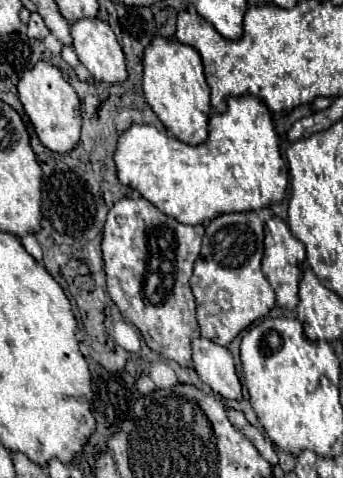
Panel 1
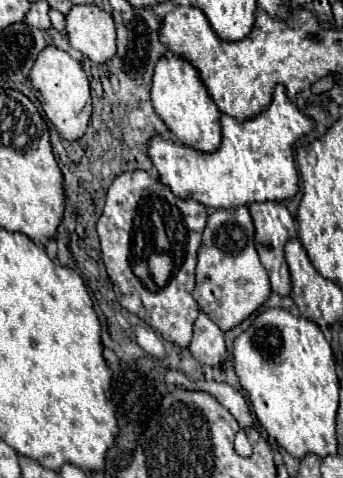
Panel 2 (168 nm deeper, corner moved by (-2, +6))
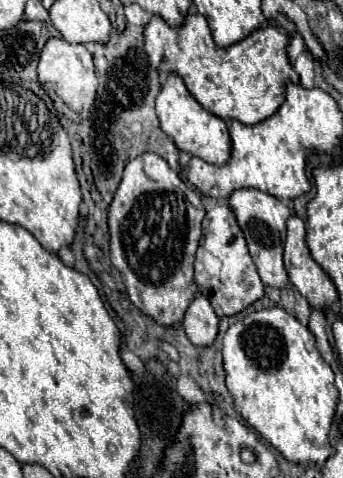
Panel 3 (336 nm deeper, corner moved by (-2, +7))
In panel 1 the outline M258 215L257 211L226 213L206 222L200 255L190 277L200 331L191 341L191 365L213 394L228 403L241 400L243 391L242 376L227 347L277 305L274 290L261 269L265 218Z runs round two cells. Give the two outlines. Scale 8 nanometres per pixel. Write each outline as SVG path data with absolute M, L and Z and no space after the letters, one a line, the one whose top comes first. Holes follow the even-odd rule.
M257 211L226 213L206 222L200 255L190 277L200 335L224 347L277 305L261 269L265 218L258 215Z
M198 335L191 341L191 365L213 394L228 403L242 398L242 376L227 347Z

